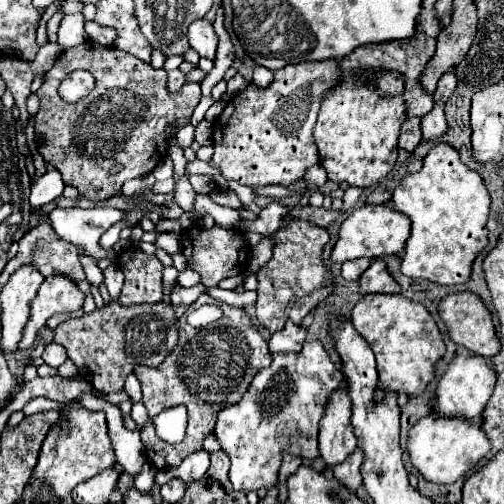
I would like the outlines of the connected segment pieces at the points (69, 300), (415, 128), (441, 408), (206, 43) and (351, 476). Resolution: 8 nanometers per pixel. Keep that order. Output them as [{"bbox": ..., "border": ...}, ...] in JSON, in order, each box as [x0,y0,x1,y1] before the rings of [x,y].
[{"bbox":[18,275,85,351],"border":[[[64,275],[46,277],[42,287],[38,289],[38,295],[30,303],[30,317],[22,329],[22,339],[18,343],[18,349],[28,351],[32,349],[38,331],[46,325],[46,321],[54,313],[62,311],[78,311],[83,306],[85,295],[77,284]]]},{"bbox":[400,117,422,151],"border":[[[412,117],[402,125],[400,131],[400,147],[406,151],[414,151],[414,147],[422,141],[422,133],[420,133],[420,119]]]},{"bbox":[436,349,496,419],"border":[[[464,349],[448,363],[442,379],[436,385],[436,413],[442,417],[464,417],[464,419],[478,417],[484,411],[494,391],[494,385],[496,385],[494,369],[480,355],[474,355],[472,351]]]},{"bbox":[188,19,218,59],"border":[[[198,19],[188,27],[188,41],[194,51],[198,51],[200,57],[214,59],[218,49],[218,35],[214,31],[214,25],[208,19]]]},{"bbox":[334,449,362,493],"border":[[[356,449],[350,459],[346,459],[344,463],[340,463],[338,467],[334,467],[334,477],[352,493],[356,493],[356,489],[362,485],[362,477],[360,477],[360,465],[362,465],[362,451]]]}]

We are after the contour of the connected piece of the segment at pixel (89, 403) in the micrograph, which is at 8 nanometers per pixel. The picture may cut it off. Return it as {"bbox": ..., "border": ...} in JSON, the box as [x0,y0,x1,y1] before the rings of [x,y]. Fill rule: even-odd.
{"bbox":[78,395,146,477],"border":[[[80,395],[78,401],[82,401],[82,405],[88,407],[88,409],[102,409],[106,413],[108,435],[110,435],[112,447],[116,451],[116,459],[134,477],[142,469],[142,465],[146,461],[146,449],[142,447],[140,433],[130,431],[130,429],[124,427],[124,421],[122,421],[124,415],[122,415],[118,405],[96,399],[92,395]]]}

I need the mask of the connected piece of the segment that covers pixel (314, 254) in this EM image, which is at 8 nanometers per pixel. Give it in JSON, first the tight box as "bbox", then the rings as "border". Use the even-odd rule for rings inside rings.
{"bbox":[256,219,332,333],"border":[[[292,219],[288,225],[274,233],[276,245],[272,259],[256,273],[258,275],[258,301],[256,301],[256,317],[270,331],[276,333],[284,327],[286,319],[294,323],[302,323],[302,319],[310,313],[312,307],[322,303],[332,293],[330,269],[322,263],[322,247],[328,243],[326,229]]]}

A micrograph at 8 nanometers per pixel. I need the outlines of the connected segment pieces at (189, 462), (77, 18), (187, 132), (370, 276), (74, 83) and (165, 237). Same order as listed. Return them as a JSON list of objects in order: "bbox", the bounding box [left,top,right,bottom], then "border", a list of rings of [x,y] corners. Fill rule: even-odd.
[{"bbox":[156,451,210,485],"border":[[[196,451],[196,453],[188,455],[178,467],[170,467],[170,469],[158,471],[156,473],[156,483],[164,485],[164,483],[168,483],[174,477],[182,479],[184,483],[196,481],[196,479],[200,479],[208,471],[208,465],[210,465],[210,453]]]},{"bbox":[58,13,86,51],"border":[[[74,13],[74,15],[64,15],[60,29],[58,29],[58,47],[60,51],[66,51],[70,47],[76,47],[86,41],[86,31],[84,31],[84,15]]]},{"bbox":[176,125,194,149],"border":[[[186,125],[182,127],[178,133],[176,133],[176,139],[178,139],[178,145],[184,149],[184,147],[190,147],[192,141],[194,141],[194,125]]]},{"bbox":[360,259,398,293],"border":[[[376,259],[362,275],[360,279],[360,293],[398,293],[398,283],[390,277],[386,271],[386,263],[382,259]]]},{"bbox":[58,71,94,103],"border":[[[74,71],[72,75],[62,79],[58,93],[68,103],[74,103],[74,101],[80,101],[82,97],[86,97],[92,89],[94,89],[94,77],[84,71]]]},{"bbox":[156,231,182,255],"border":[[[172,231],[172,233],[162,233],[158,239],[156,239],[156,245],[162,247],[168,255],[174,255],[182,249],[180,245],[180,233],[178,231]]]}]

